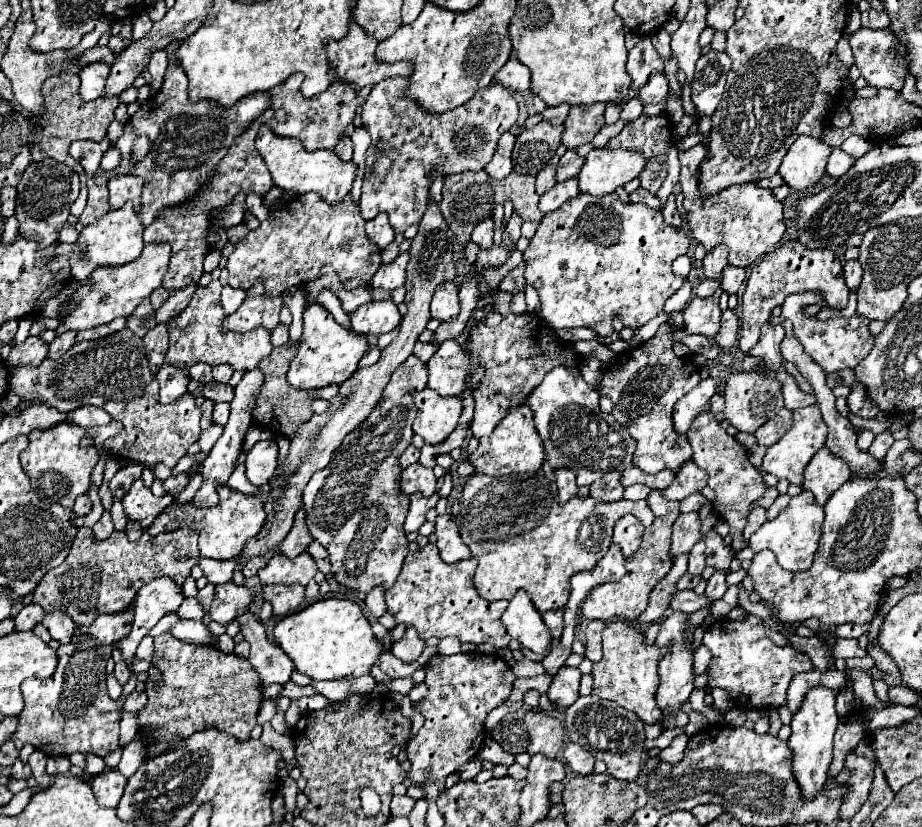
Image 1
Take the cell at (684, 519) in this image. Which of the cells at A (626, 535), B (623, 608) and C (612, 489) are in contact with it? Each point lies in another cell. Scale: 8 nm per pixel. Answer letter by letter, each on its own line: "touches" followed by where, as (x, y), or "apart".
A: apart
B: touches (671, 533)
C: apart

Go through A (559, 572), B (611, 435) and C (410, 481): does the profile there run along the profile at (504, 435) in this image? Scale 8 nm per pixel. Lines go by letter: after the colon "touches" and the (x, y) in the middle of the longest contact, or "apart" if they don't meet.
A: touches (505, 474)
B: touches (536, 430)
C: apart

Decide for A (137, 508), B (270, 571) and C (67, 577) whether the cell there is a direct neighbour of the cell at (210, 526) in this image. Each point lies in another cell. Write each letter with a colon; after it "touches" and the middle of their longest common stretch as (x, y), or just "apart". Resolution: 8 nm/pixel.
A: touches (159, 515)
B: apart
C: touches (177, 530)

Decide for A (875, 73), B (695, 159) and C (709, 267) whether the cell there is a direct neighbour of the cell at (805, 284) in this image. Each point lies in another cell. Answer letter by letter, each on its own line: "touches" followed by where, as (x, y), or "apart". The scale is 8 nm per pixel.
A: apart
B: touches (764, 255)
C: apart

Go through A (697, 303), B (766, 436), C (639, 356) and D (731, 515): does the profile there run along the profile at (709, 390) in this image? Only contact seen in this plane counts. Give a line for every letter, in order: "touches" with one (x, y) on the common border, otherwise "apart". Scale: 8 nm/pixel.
A: apart
B: apart
C: touches (673, 408)
D: touches (693, 420)

